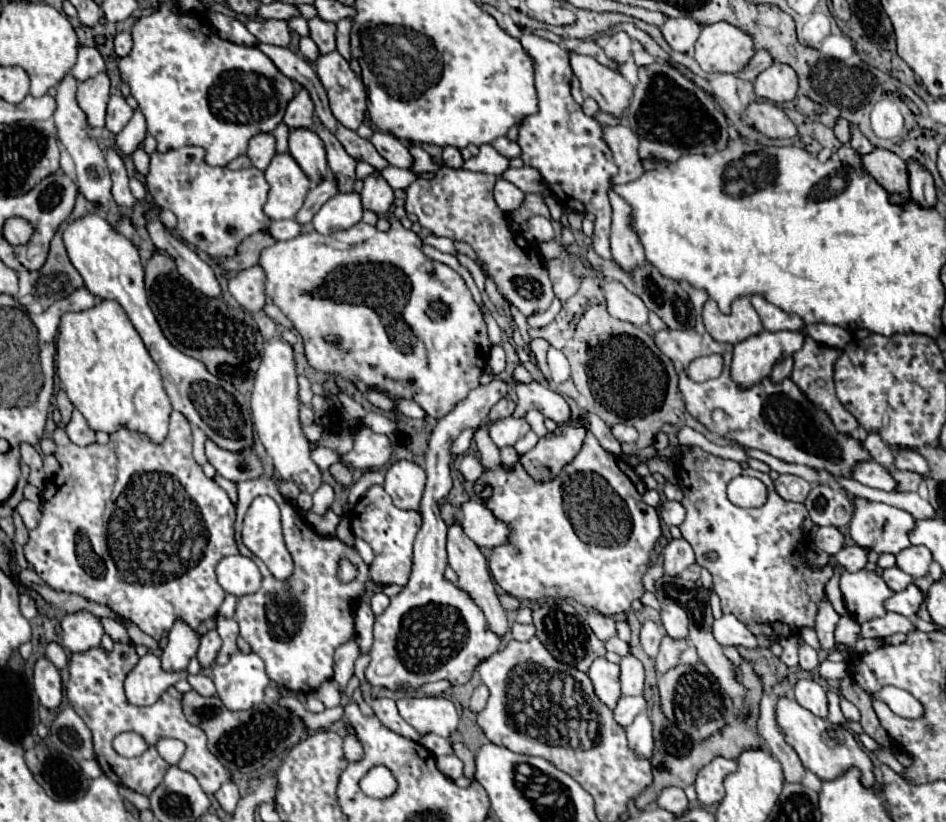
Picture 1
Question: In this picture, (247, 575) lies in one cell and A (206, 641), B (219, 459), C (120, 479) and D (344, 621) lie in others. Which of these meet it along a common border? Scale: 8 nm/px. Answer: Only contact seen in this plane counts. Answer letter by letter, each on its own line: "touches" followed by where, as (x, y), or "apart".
A: apart
B: apart
C: touches (216, 573)
D: touches (259, 573)

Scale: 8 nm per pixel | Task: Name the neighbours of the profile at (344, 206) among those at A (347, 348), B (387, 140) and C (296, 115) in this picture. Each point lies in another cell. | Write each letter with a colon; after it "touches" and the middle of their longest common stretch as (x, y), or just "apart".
A: touches (334, 231)
B: apart
C: apart

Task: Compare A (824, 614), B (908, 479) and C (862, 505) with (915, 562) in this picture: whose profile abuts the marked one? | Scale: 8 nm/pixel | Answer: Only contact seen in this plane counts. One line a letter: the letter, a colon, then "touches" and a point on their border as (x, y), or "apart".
A: apart
B: apart
C: touches (903, 549)

